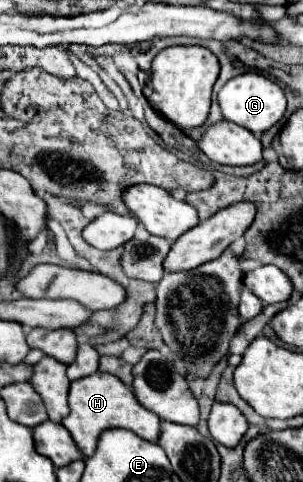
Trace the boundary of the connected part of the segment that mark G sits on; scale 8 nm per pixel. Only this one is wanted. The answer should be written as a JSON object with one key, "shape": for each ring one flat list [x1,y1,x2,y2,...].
{"shape":[[243,73,225,83,225,87,219,91,219,105,221,105,221,113,227,121,243,125,245,129,259,135,263,131,271,129,285,115,287,99,285,99,283,89,275,81,271,81,259,73]]}

